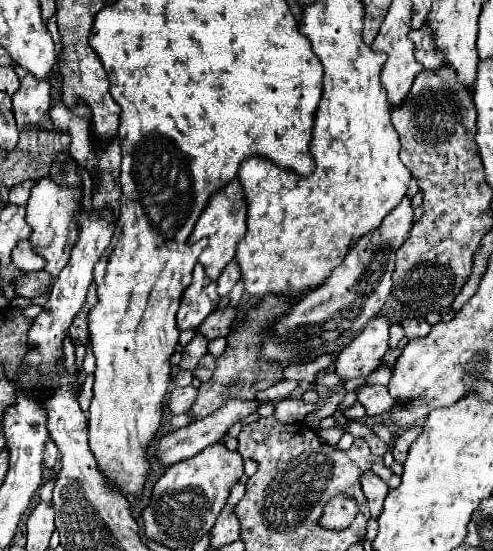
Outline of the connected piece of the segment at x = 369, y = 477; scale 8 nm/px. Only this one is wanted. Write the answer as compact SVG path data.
M371 471L364 472L364 475L360 477L360 483L362 483L362 491L364 491L368 505L370 505L370 513L376 519L382 511L382 501L384 501L384 495L388 493L390 487Z

